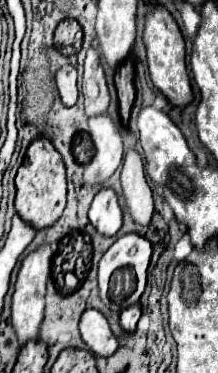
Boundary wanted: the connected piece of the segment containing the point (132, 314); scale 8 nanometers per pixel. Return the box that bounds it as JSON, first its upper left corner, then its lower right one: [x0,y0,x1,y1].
[119,304,141,332]

